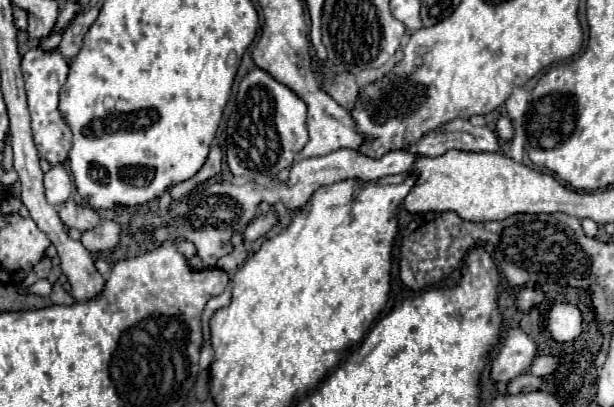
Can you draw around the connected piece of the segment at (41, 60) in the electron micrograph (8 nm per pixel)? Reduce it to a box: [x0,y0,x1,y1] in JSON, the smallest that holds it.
[21,45,72,165]

